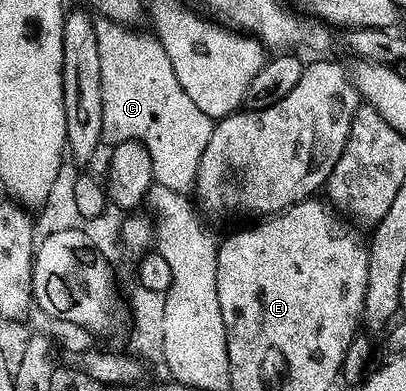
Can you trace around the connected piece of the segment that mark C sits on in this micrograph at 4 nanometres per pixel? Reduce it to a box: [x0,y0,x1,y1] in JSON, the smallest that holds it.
[93,17,214,196]

